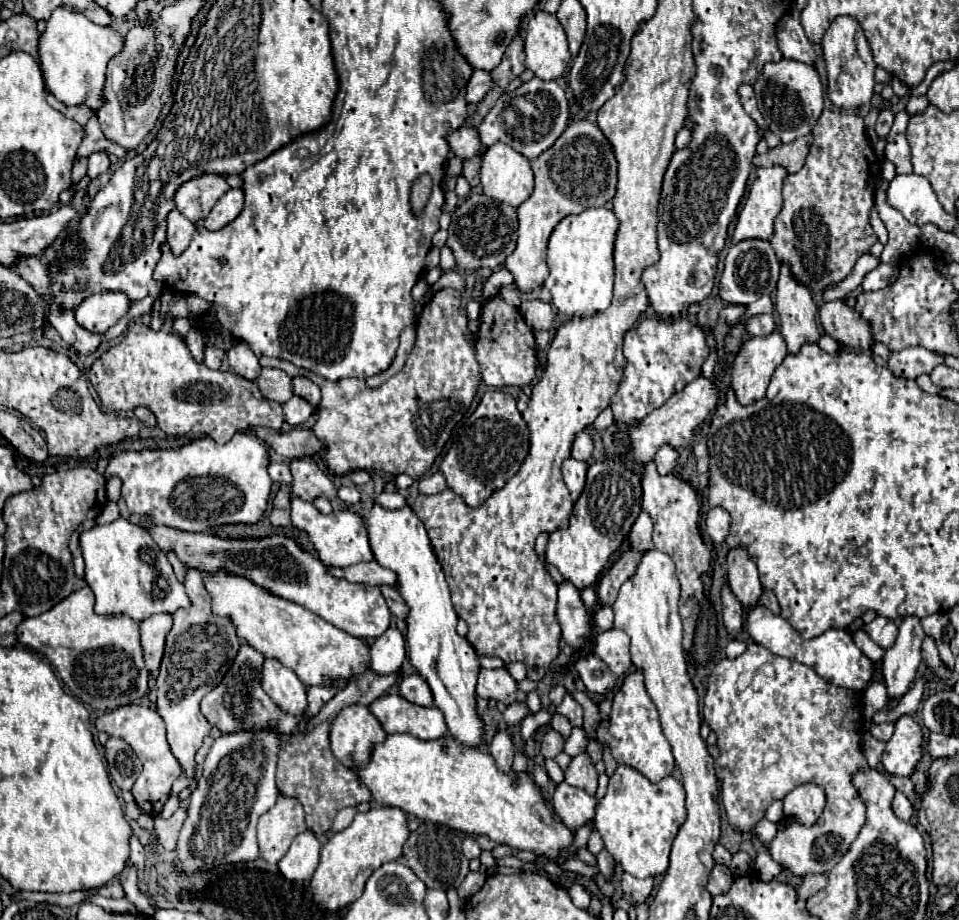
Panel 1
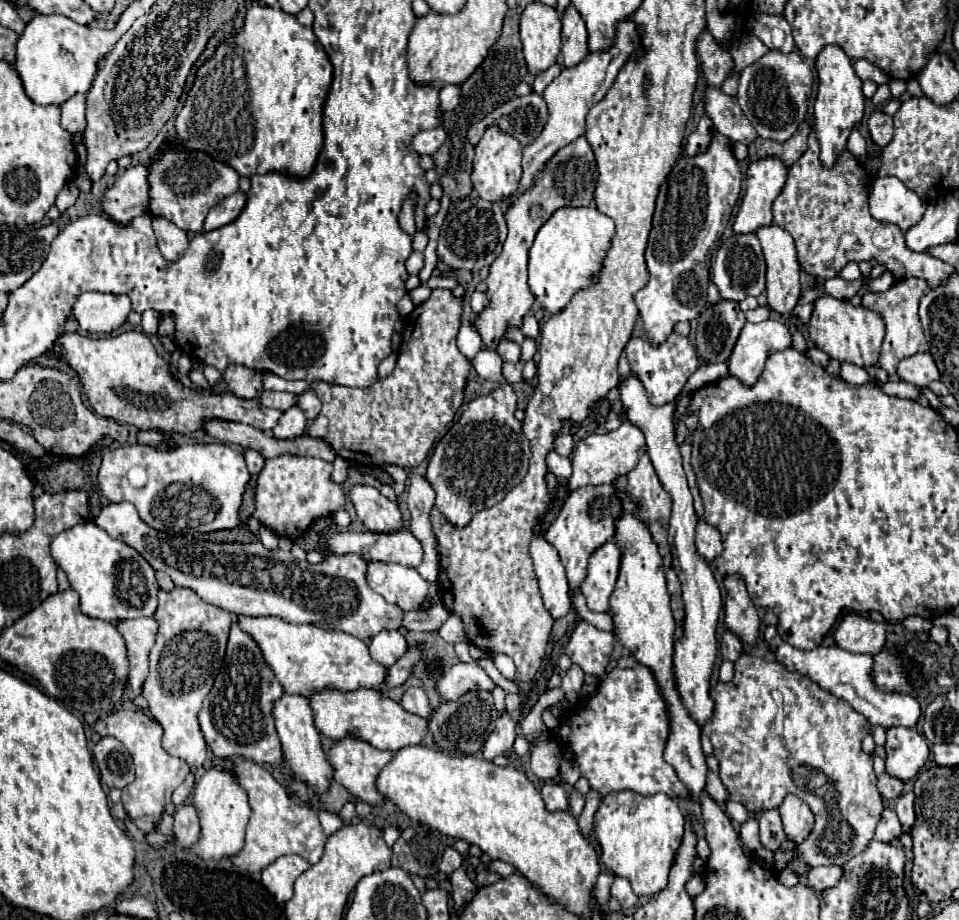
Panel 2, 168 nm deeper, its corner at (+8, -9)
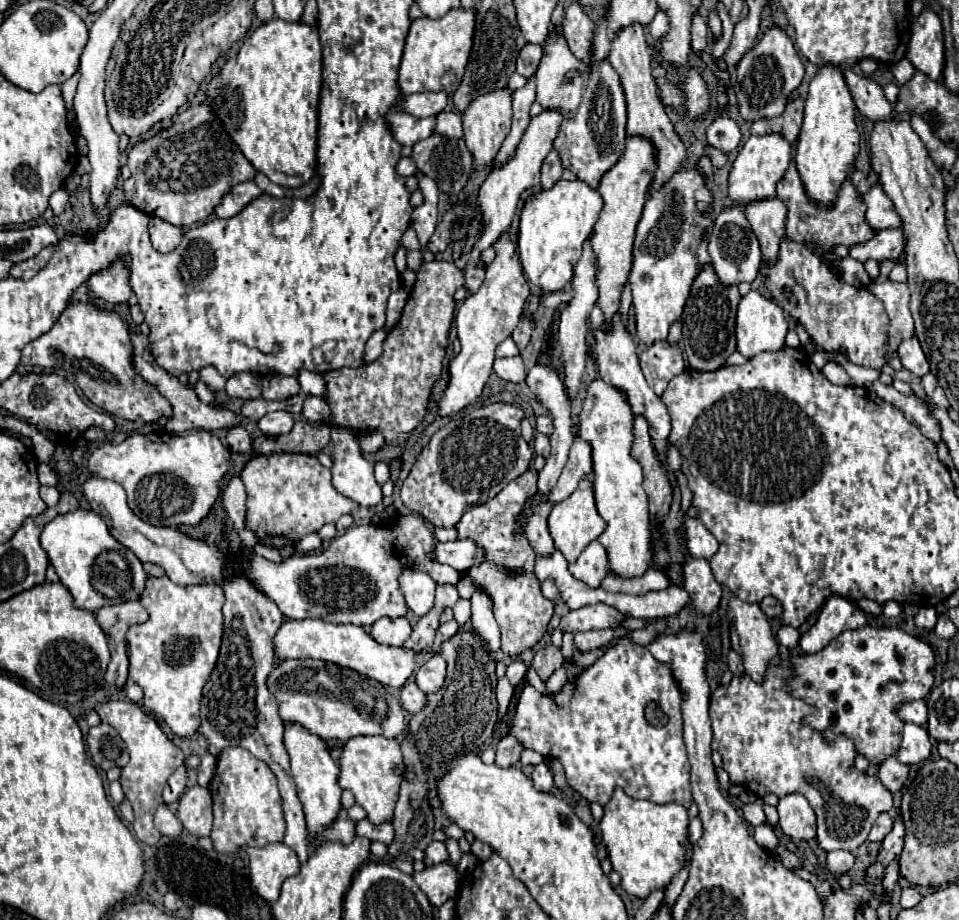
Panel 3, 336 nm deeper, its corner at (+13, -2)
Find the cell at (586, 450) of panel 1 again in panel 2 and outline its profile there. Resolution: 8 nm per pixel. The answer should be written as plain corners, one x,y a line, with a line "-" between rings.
559,434
555,438
555,452
561,454
561,456
571,456
571,450
573,450
571,434

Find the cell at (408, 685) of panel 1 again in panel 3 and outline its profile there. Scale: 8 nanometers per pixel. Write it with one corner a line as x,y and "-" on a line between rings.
408,681
402,689
400,689
400,703
408,713
418,713
424,703
426,703
426,695
418,689
418,685
414,681

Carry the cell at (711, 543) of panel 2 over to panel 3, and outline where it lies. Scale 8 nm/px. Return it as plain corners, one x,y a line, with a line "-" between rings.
686,517
686,547
692,557
710,559
718,551
718,541
700,519

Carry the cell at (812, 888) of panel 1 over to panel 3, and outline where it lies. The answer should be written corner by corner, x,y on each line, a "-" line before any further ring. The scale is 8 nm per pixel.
830,851
826,855
826,869
836,875
836,877
842,877
850,871
850,857
852,857
852,865
856,861
854,855
850,855
848,851

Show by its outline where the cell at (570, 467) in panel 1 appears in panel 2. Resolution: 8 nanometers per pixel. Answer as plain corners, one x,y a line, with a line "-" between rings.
551,450
551,452
547,454
547,466
549,466
549,470
557,476
559,484
565,486
567,480
569,480
569,474
571,474
571,460
569,460
569,458
563,458
563,456
559,456
555,450

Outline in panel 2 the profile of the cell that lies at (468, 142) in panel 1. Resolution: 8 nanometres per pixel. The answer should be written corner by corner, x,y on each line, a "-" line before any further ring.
439,126
439,128
433,128
433,130
423,130
423,132
417,132
415,136
413,136
413,142
411,142
411,146
413,146
413,150
417,152
417,154
435,154
437,150
439,150
439,146
445,142
445,138
447,138
447,134
445,134
445,130

